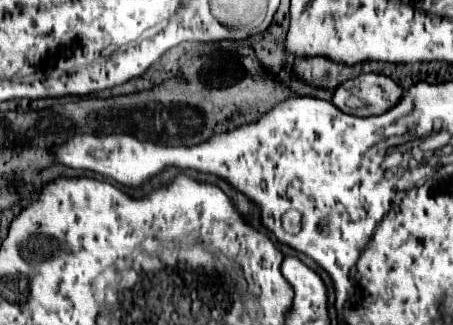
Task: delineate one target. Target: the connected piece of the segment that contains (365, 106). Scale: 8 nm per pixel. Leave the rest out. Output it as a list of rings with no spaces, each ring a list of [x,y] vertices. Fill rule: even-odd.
[[[362,74],[362,84],[358,78],[354,80],[346,80],[344,84],[340,84],[336,90],[334,90],[334,96],[332,96],[332,104],[336,108],[340,108],[342,112],[346,114],[352,114],[352,116],[374,116],[374,114],[384,114],[386,110],[390,110],[402,96],[402,88],[392,82],[388,76],[382,76],[382,74]]]

